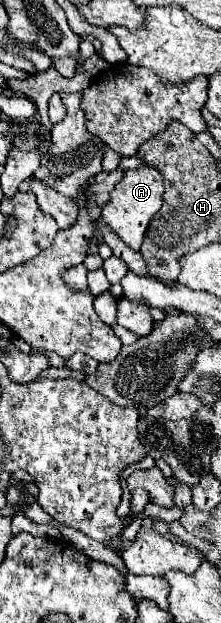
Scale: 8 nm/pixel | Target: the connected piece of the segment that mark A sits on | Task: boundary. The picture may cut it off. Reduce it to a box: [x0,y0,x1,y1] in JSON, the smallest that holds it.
[102,166,162,252]

